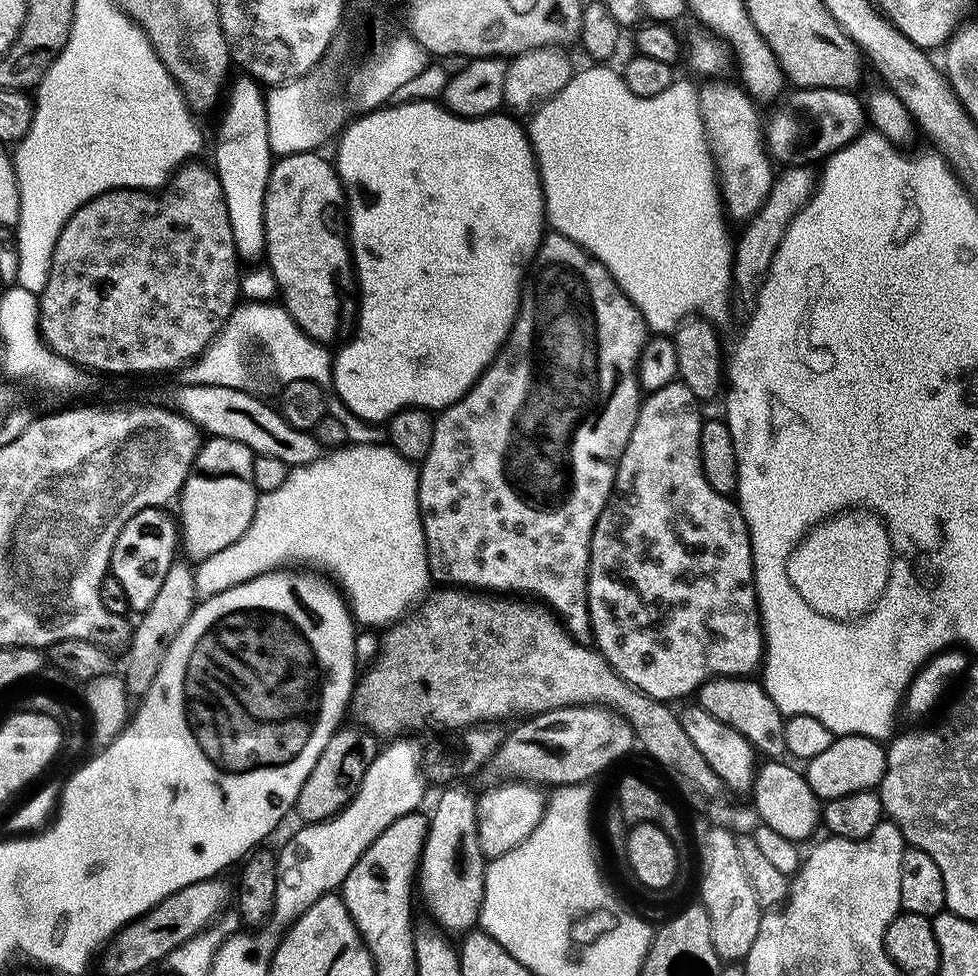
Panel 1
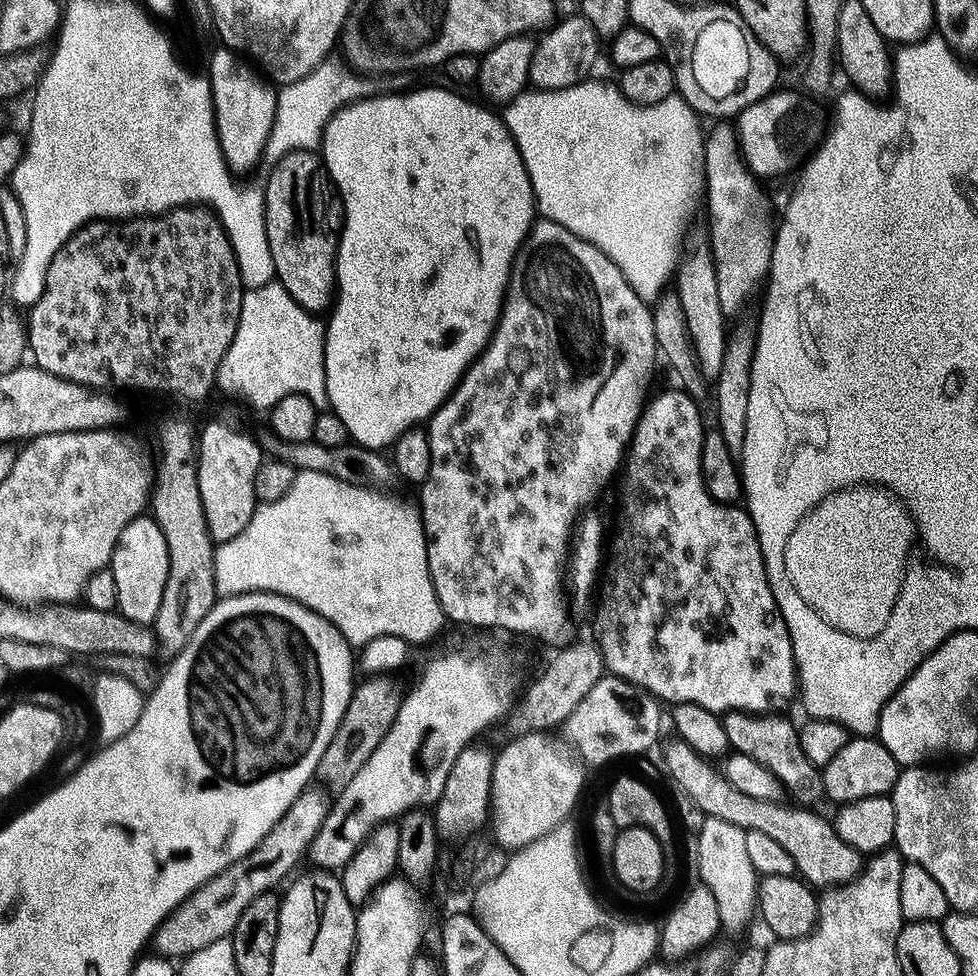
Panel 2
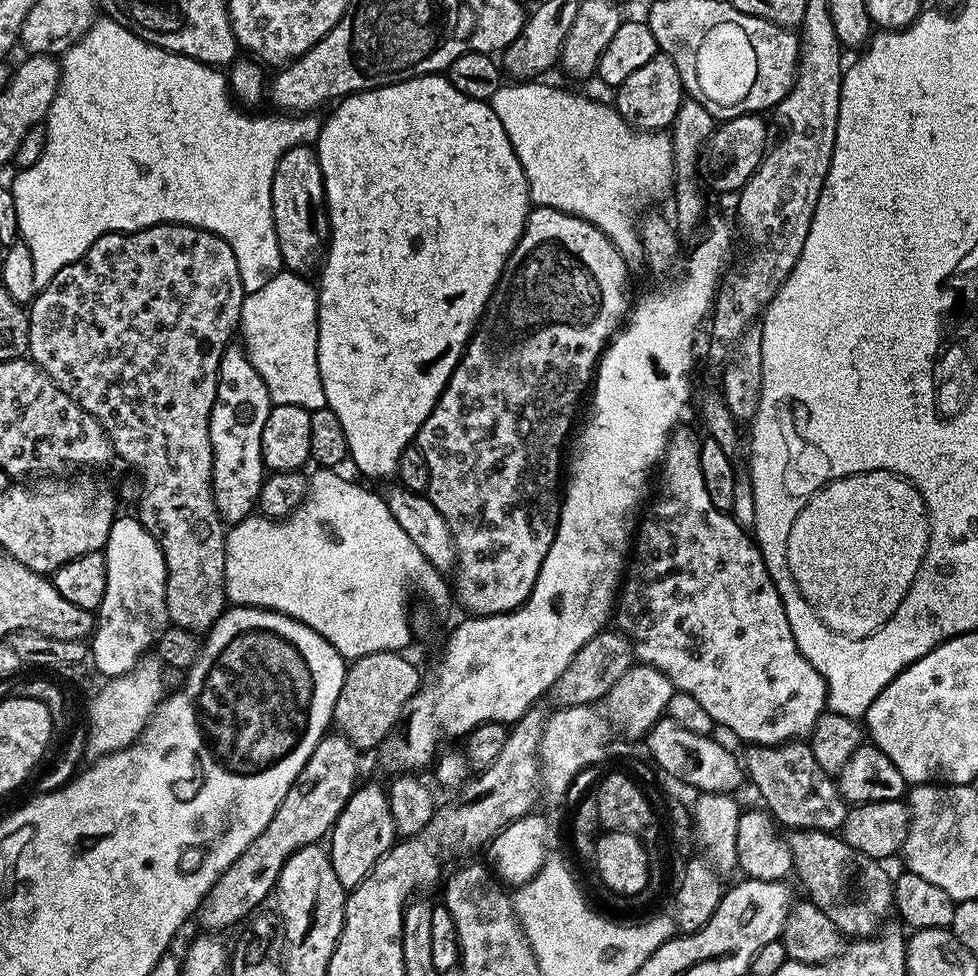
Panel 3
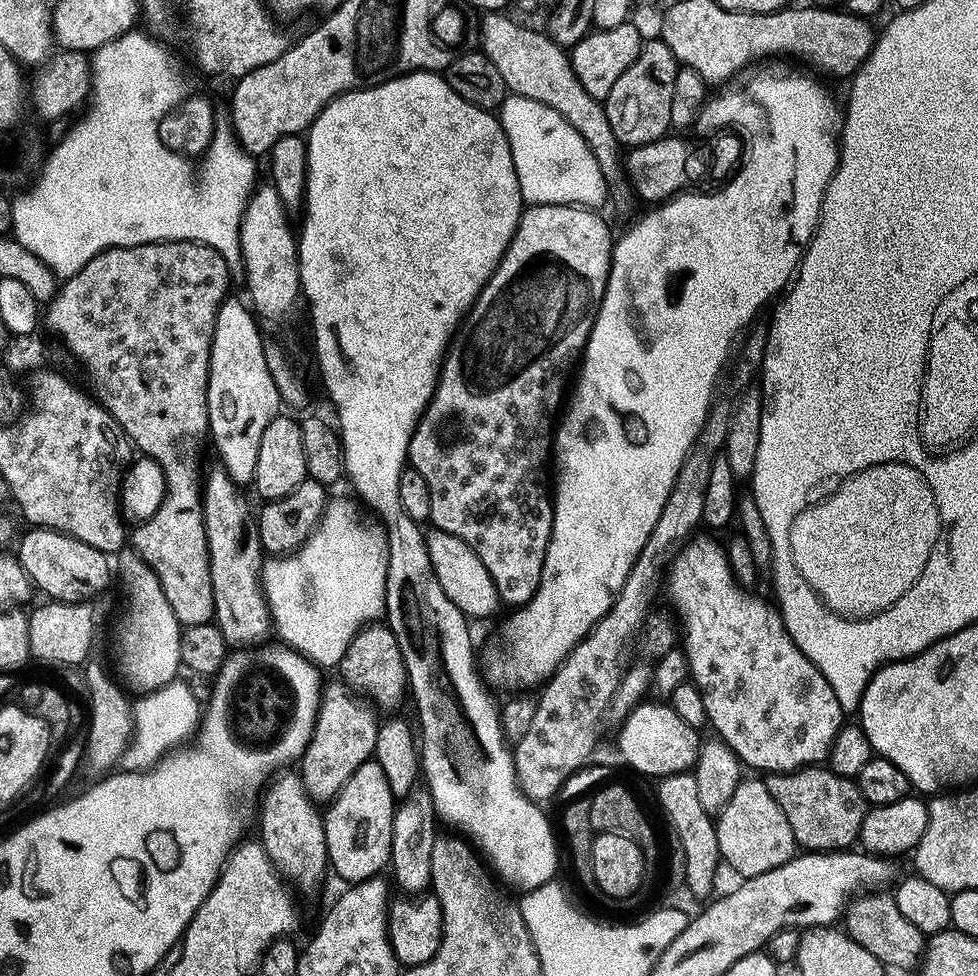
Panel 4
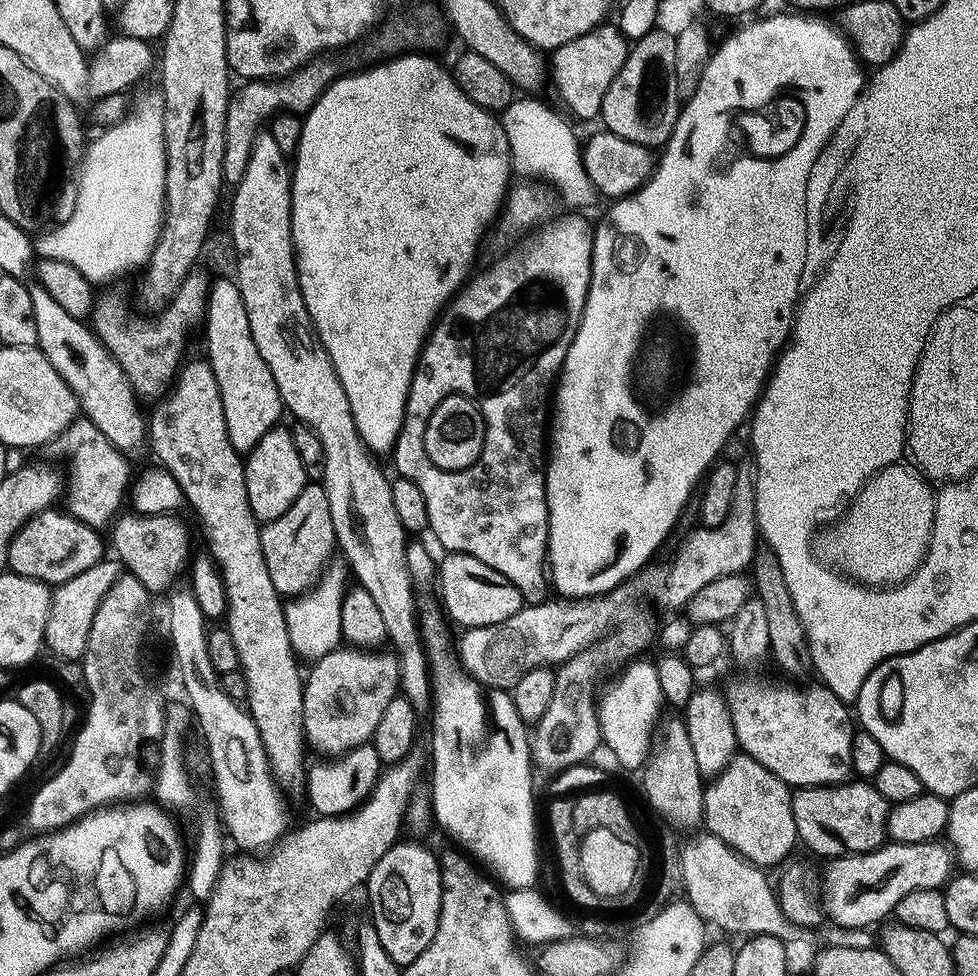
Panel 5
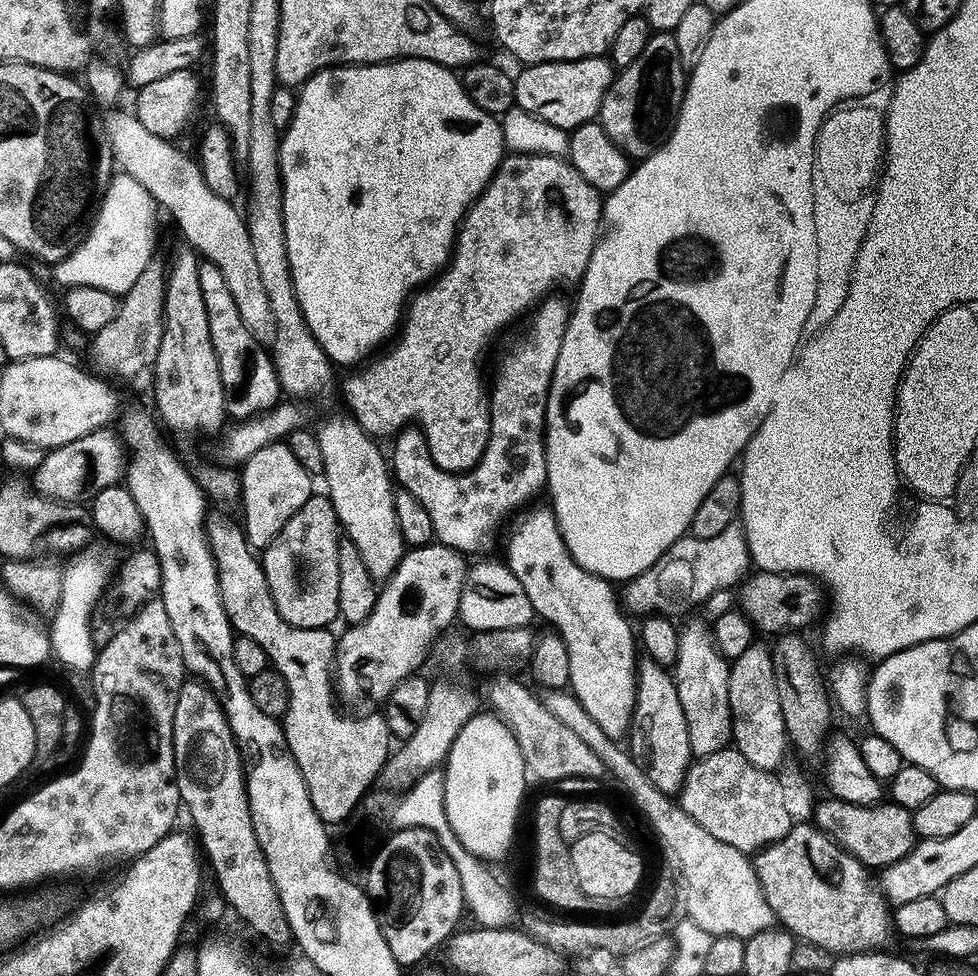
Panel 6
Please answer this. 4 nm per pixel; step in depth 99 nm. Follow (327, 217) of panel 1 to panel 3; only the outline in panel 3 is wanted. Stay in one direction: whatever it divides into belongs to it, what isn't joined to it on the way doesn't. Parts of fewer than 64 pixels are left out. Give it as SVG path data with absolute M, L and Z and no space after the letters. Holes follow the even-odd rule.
M301 146L299 148L288 148L286 154L282 154L282 158L278 162L278 166L274 170L274 182L272 183L272 217L274 218L274 226L276 227L276 241L280 247L280 259L285 269L291 270L297 274L303 273L304 267L311 262L316 256L316 251L321 251L322 245L326 240L326 201L324 199L324 179L322 178L322 170L320 162L316 159L315 151L311 147Z

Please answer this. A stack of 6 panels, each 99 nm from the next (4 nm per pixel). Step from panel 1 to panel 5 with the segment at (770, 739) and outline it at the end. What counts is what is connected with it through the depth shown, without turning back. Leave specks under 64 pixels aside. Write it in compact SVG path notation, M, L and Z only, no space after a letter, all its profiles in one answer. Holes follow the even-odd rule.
M852 778L842 784L823 784L809 788L797 788L792 792L792 809L794 810L794 826L796 839L805 844L812 852L820 856L835 858L837 856L857 856L859 852L869 852L885 843L887 832L887 816L890 805L873 784L864 778Z

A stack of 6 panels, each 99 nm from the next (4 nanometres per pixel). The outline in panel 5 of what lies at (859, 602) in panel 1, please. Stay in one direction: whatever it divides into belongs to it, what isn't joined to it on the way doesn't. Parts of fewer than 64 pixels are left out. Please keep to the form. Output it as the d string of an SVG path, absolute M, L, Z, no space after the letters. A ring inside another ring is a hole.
M897 462L884 467L860 488L839 520L815 537L815 555L865 586L903 583L924 559L932 537L936 497L930 487L915 465Z

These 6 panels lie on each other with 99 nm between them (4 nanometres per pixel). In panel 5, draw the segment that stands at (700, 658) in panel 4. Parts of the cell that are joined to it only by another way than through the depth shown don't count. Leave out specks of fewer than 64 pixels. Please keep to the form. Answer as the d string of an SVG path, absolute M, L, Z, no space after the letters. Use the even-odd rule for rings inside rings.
M736 680L726 688L730 718L734 722L734 734L739 751L754 758L770 774L774 774L789 789L809 788L823 784L842 784L853 775L850 746L854 731L854 716L849 705L839 700L823 683L808 684L799 688L799 683L763 684L760 680Z

